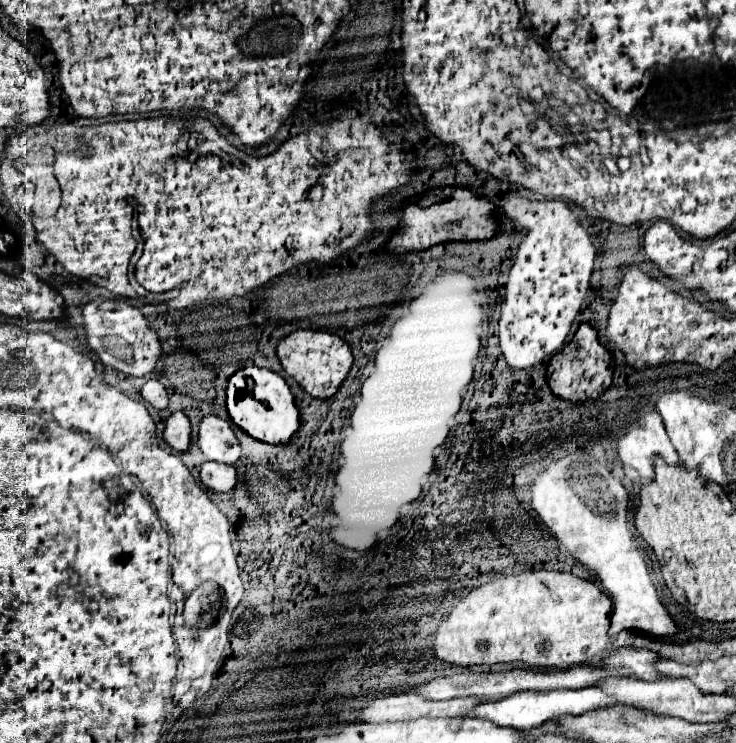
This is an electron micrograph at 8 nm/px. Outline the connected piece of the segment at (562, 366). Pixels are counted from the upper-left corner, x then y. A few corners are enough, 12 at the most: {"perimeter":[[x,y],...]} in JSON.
{"perimeter":[[582,322],[548,362],[556,396],[598,398],[612,384],[612,352]]}

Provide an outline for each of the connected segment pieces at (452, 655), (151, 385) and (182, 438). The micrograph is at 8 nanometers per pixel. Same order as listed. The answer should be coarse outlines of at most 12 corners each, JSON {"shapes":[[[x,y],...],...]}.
{"shapes":[[[570,572],[496,574],[432,654],[570,668],[614,646],[612,600]],[[158,380],[144,382],[140,394],[158,410],[168,406],[168,394]],[[182,412],[170,414],[164,440],[174,450],[188,450],[190,422]]]}

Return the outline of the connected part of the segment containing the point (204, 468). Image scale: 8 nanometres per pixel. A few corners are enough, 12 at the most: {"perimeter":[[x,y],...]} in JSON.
{"perimeter":[[202,462],[200,480],[216,492],[236,486],[232,464]]}

